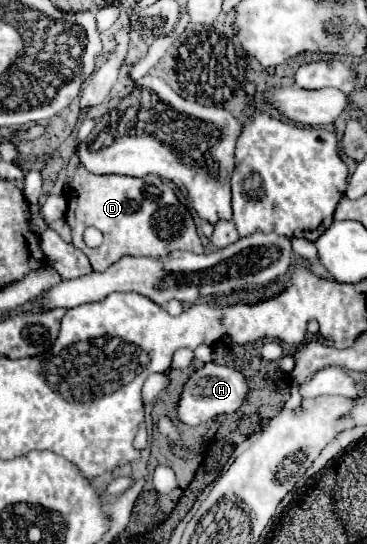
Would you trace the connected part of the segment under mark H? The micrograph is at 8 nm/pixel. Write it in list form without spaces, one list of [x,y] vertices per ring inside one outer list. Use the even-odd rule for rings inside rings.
[[[206,363],[204,367],[196,369],[190,375],[190,379],[186,381],[186,385],[180,393],[176,413],[184,425],[200,425],[200,423],[206,423],[210,419],[216,419],[218,415],[234,413],[242,405],[246,395],[248,395],[248,383],[240,371],[226,367],[226,365]]]

